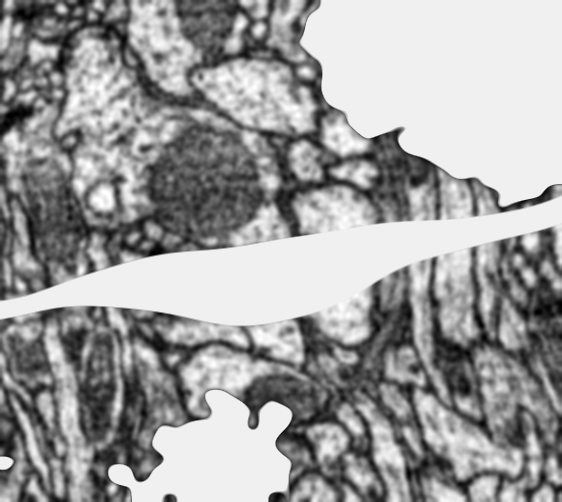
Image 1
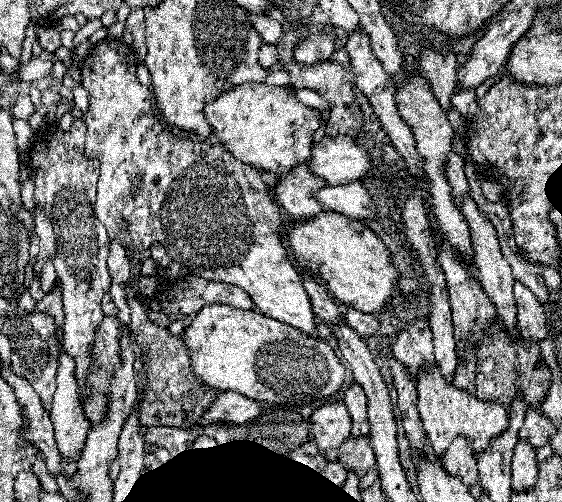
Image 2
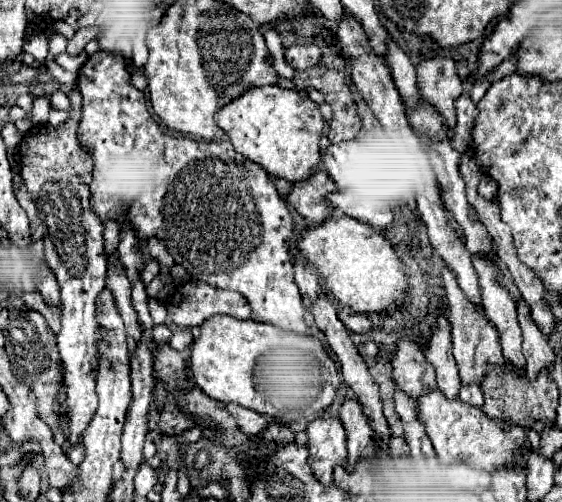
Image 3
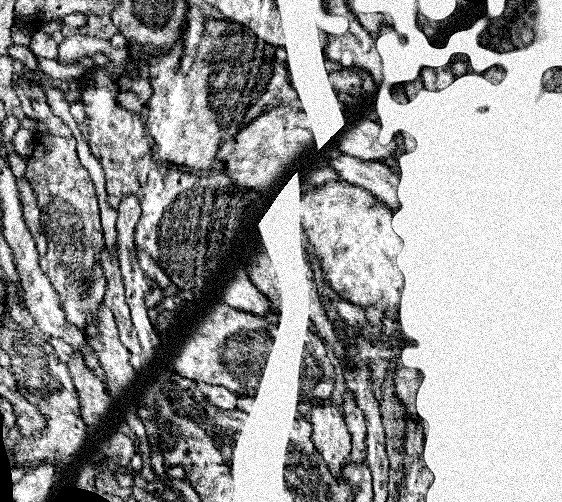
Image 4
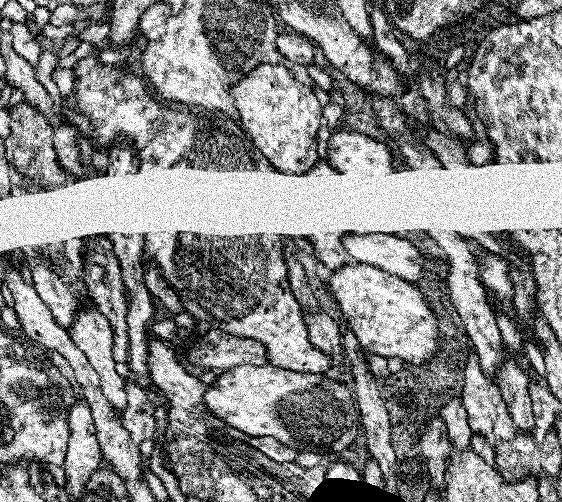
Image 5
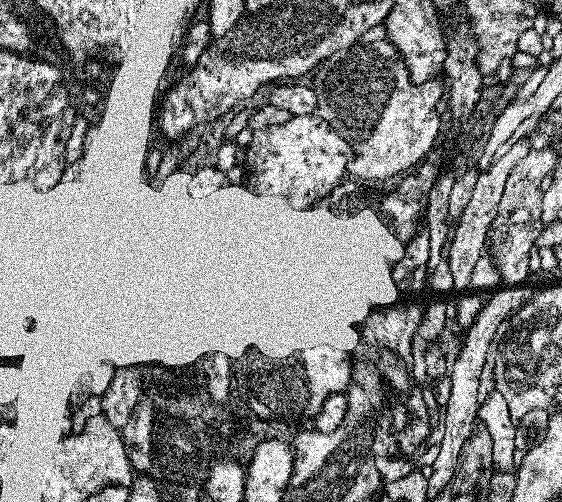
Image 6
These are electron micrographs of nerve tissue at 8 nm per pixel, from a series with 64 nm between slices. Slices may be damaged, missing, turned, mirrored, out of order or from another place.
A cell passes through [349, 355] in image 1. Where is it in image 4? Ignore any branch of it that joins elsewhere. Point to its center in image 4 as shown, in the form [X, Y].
[354, 316]

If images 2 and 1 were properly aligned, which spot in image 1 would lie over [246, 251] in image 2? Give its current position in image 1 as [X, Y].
[252, 216]

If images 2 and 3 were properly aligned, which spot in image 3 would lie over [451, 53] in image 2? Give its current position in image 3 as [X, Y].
[450, 54]

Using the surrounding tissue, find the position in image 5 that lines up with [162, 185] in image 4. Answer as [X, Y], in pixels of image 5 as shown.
[169, 124]

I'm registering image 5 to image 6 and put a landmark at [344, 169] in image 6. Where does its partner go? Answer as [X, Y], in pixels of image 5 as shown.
[242, 115]

